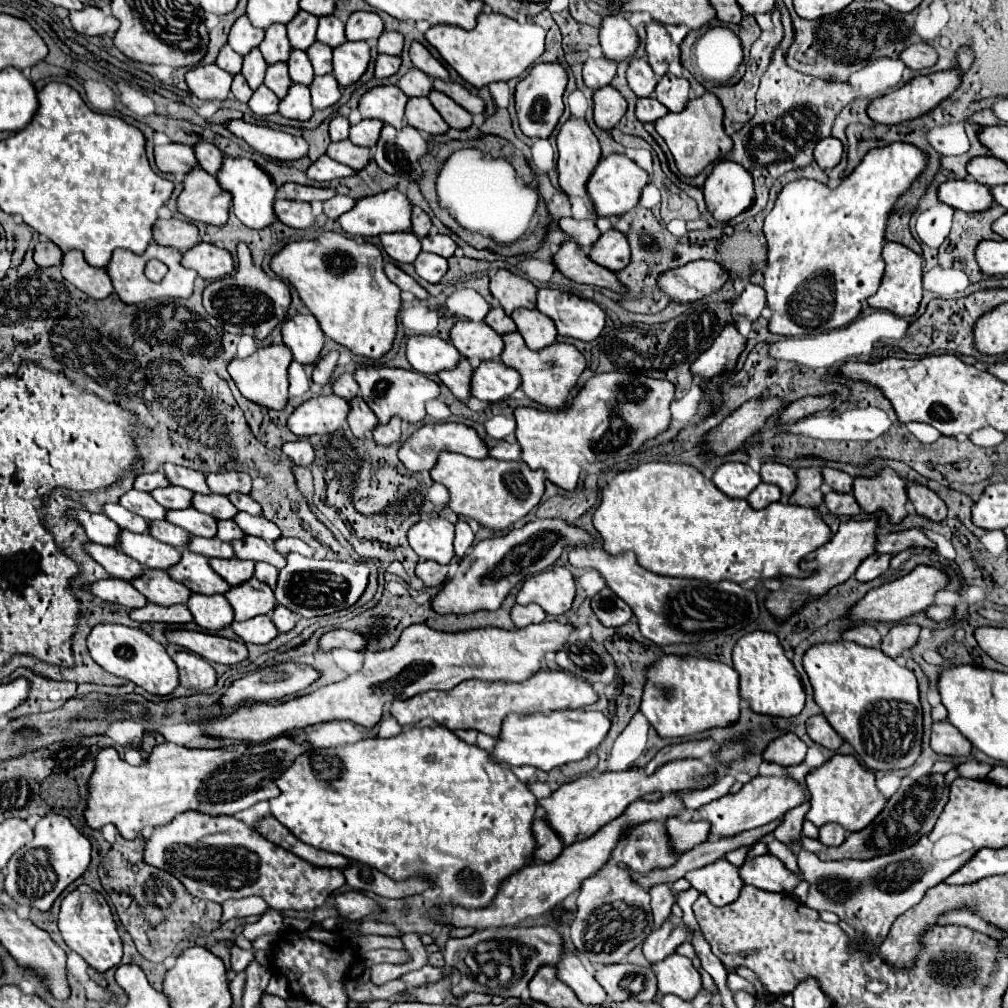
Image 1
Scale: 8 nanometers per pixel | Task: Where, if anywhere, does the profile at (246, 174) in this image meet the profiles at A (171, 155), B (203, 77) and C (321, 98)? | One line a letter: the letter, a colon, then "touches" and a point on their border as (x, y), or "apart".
A: apart
B: apart
C: apart

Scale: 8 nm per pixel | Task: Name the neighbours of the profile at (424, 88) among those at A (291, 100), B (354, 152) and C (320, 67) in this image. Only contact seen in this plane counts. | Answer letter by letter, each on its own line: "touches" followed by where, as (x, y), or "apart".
A: apart
B: apart
C: apart

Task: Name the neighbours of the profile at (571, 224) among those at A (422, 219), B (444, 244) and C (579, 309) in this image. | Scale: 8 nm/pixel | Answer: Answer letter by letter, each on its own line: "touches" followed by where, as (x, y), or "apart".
A: apart
B: apart
C: apart

